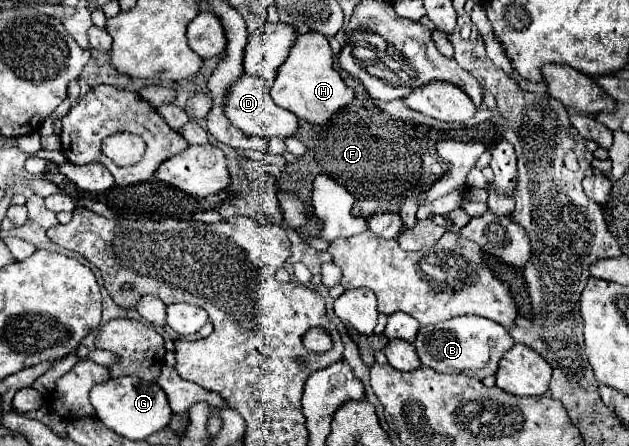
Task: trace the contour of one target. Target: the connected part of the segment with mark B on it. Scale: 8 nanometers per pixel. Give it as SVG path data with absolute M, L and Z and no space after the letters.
M458 316L434 326L418 330L414 340L418 358L422 364L434 368L440 374L466 374L478 380L498 372L498 362L506 350L514 346L514 338L508 330L482 316Z

